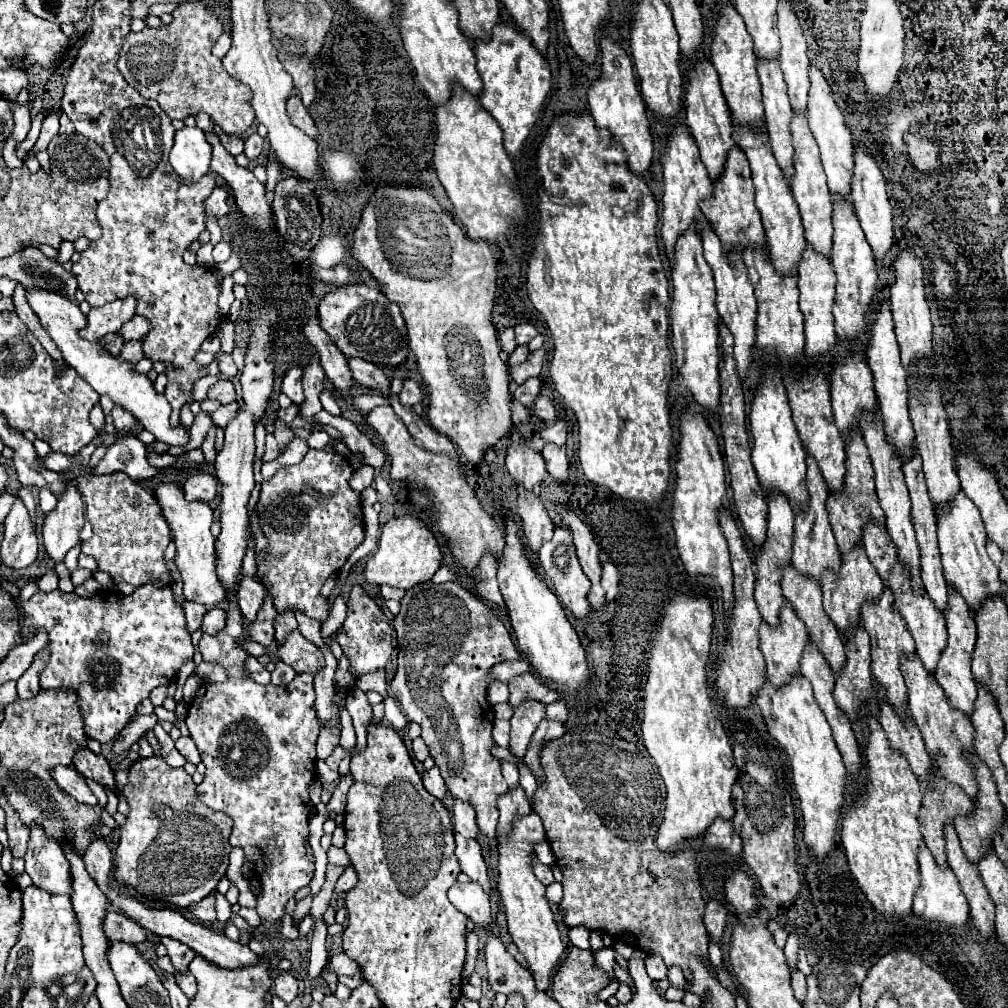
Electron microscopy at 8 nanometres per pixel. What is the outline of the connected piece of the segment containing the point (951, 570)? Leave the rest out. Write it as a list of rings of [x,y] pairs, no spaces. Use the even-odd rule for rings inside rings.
[[[960,490],[948,504],[934,506],[936,526],[938,526],[938,544],[944,564],[944,578],[950,586],[954,586],[964,600],[976,610],[988,596],[994,596],[1000,590],[998,568],[990,560],[986,552],[986,528],[982,524],[980,512],[974,502]]]

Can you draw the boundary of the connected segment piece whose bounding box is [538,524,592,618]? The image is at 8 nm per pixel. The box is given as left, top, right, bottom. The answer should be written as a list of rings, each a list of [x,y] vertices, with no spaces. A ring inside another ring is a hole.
[[[564,524],[554,526],[552,540],[542,542],[542,546],[538,550],[538,560],[540,560],[540,566],[542,566],[544,578],[550,586],[550,590],[558,596],[560,604],[566,610],[570,610],[576,618],[586,618],[592,612],[592,608],[586,600],[586,594],[590,590],[590,580],[586,578],[586,574],[580,568],[580,562],[576,558],[576,548],[574,548],[574,542],[572,542],[572,532],[568,530],[568,526],[564,526]]]

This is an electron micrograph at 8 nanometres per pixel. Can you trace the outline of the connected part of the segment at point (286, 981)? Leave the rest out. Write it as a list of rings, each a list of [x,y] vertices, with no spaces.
[[[282,972],[274,980],[274,994],[278,994],[286,1004],[292,1002],[298,994],[298,980],[290,972]]]

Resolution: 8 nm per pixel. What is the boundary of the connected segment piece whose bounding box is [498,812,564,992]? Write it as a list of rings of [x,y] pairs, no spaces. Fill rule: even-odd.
[[[516,814],[512,820],[512,830],[508,834],[498,836],[498,892],[506,910],[508,932],[518,946],[518,950],[526,956],[530,970],[534,972],[536,988],[546,992],[552,982],[552,974],[556,970],[556,962],[562,962],[564,944],[560,940],[560,932],[554,922],[554,914],[550,910],[548,900],[544,898],[546,886],[532,872],[532,856],[534,846],[546,840],[546,832],[542,820],[532,814],[520,816]]]

